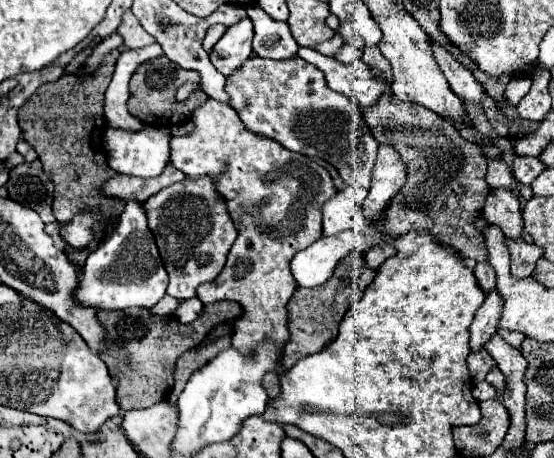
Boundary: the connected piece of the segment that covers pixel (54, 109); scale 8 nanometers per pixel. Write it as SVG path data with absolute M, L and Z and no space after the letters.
M119 49L111 52L111 55L105 56L102 65L94 75L80 75L80 71L76 73L64 73L60 79L52 81L52 83L44 83L38 87L38 91L20 107L18 111L18 125L22 129L24 139L36 149L38 159L42 161L42 169L46 173L48 179L52 179L52 183L56 185L54 191L54 203L52 203L52 211L54 217L58 221L68 221L74 217L76 211L80 211L82 207L96 207L102 213L108 215L120 215L124 209L124 201L122 199L108 199L106 195L100 193L100 187L116 175L116 171L108 165L108 153L104 149L104 93L106 87L110 83L114 65L117 58L121 54Z

